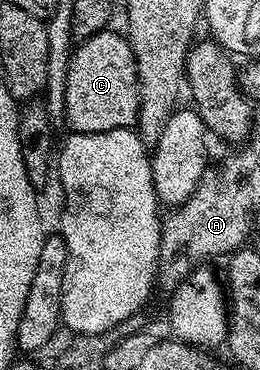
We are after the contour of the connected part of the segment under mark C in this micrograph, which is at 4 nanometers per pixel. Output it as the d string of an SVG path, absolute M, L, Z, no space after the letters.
M106 28L93 37L83 38L72 50L65 81L63 120L73 133L132 129L136 124L140 96L134 51L123 32L112 32L111 28Z

